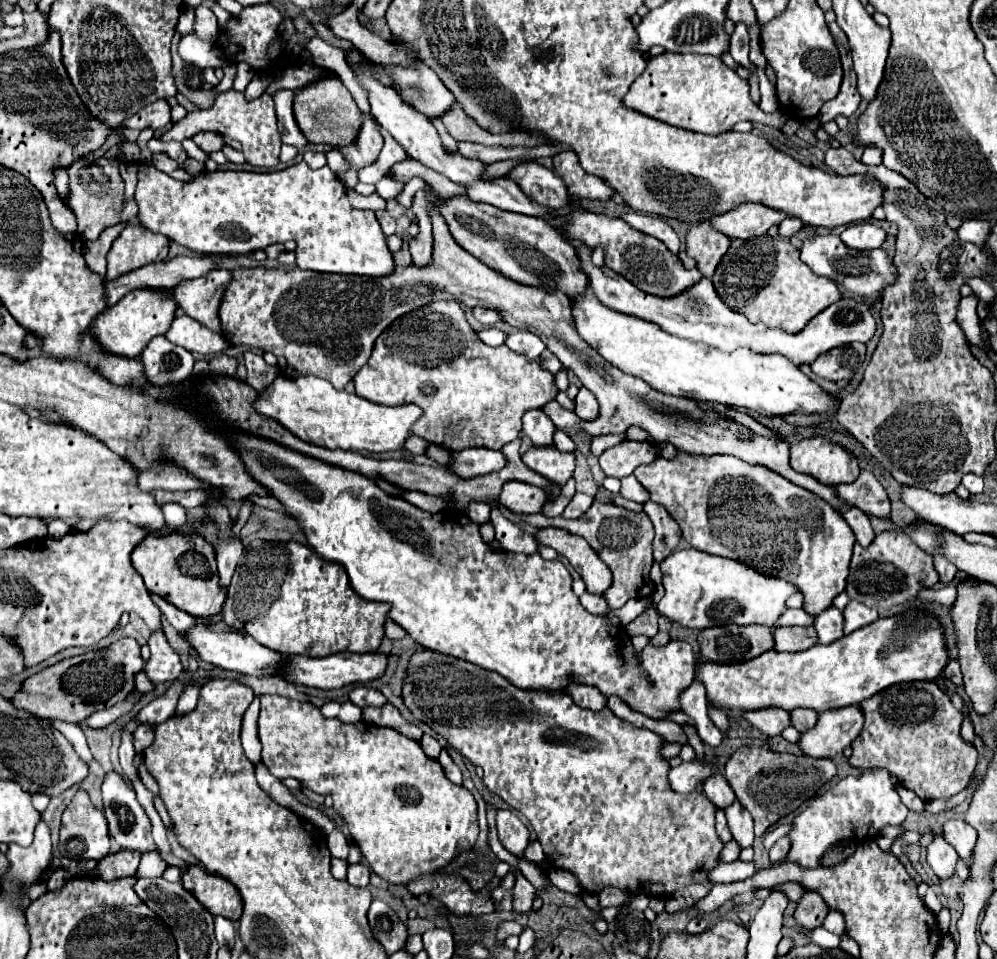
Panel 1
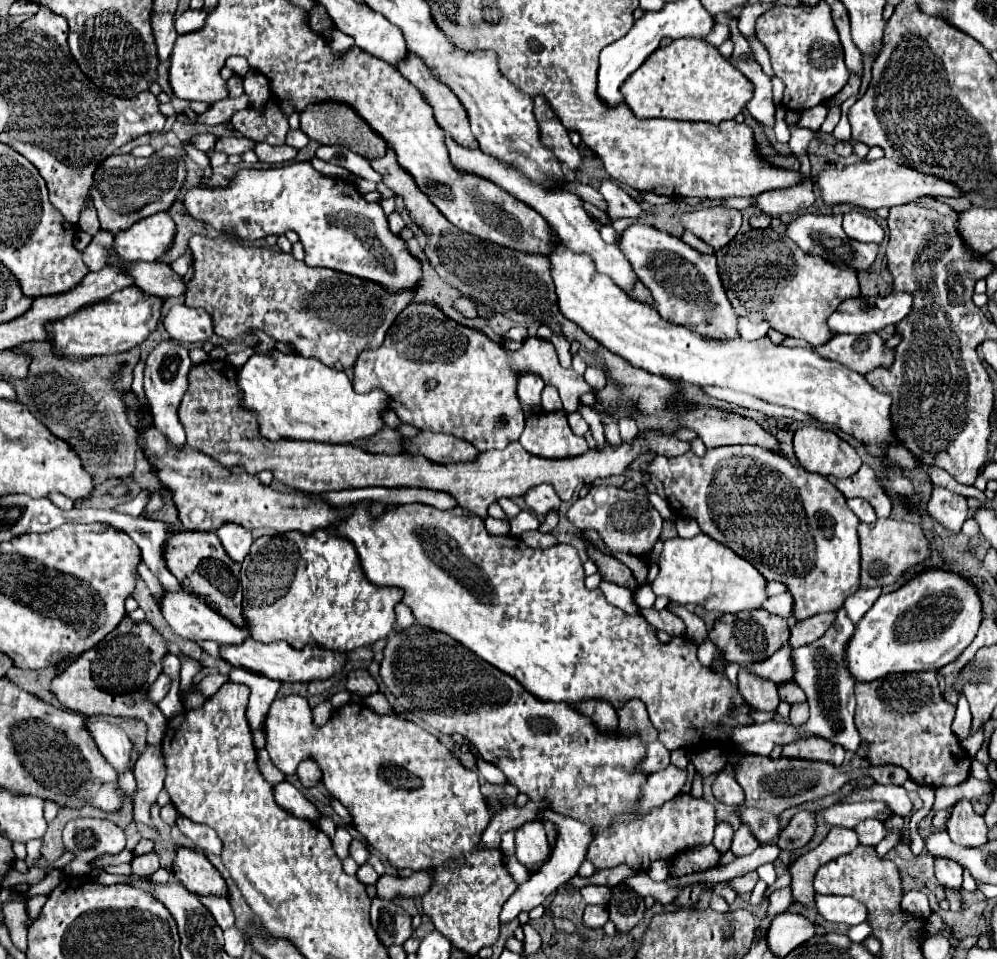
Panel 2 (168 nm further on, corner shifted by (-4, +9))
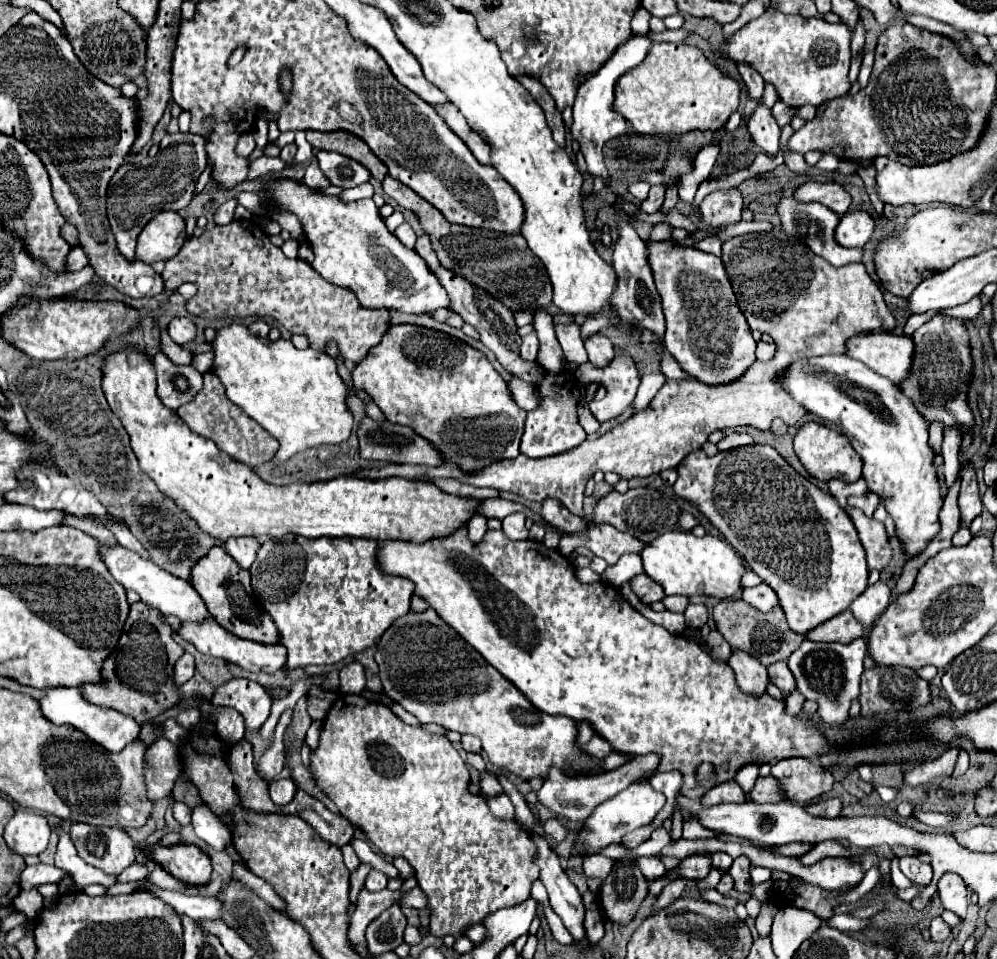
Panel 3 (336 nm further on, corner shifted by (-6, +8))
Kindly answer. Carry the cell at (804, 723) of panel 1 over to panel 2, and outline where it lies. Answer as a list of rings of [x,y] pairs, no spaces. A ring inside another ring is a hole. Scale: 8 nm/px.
[[[789,681],[789,683],[781,683],[781,685],[777,685],[777,689],[779,689],[779,697],[781,697],[781,701],[787,701],[789,705],[807,701],[807,697],[803,695],[803,689],[801,689],[797,683],[793,683],[793,681]]]

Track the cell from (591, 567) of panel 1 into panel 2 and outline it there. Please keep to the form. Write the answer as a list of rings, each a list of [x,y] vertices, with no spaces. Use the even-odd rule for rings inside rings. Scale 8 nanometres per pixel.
[[[585,541],[585,545],[587,545],[589,557],[597,563],[599,573],[603,575],[603,579],[613,581],[613,583],[617,583],[617,585],[621,585],[621,587],[627,587],[629,591],[637,591],[637,589],[639,589],[639,583],[637,583],[637,579],[633,577],[633,573],[631,573],[631,569],[629,569],[627,565],[623,565],[621,561],[609,557],[609,555],[605,555],[605,553],[601,553],[599,549],[595,549],[595,547],[593,547],[591,543],[587,543],[587,541]]]

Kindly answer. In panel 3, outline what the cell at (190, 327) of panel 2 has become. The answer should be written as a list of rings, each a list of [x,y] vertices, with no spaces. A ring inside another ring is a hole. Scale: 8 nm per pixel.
[[[179,316],[179,318],[173,318],[167,326],[167,332],[169,336],[173,338],[175,344],[183,346],[187,342],[191,342],[195,336],[197,336],[197,326],[193,320],[189,320],[187,316]]]

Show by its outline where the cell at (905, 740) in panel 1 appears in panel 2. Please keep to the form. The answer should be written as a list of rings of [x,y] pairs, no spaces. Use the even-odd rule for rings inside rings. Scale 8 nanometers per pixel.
[[[895,673],[885,675],[881,679],[869,683],[855,683],[855,727],[861,739],[869,741],[869,757],[871,765],[897,765],[907,769],[911,779],[919,785],[927,787],[947,787],[947,785],[961,785],[969,777],[971,759],[959,745],[959,739],[951,731],[951,723],[955,717],[955,707],[949,705],[937,685],[937,673]]]

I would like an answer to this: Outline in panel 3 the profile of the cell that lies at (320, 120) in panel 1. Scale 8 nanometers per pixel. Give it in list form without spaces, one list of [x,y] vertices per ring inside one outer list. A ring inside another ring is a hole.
[[[309,130],[307,142],[317,150],[333,150],[353,160],[359,160],[377,180],[383,180],[387,174],[387,166],[373,154],[373,150],[359,136],[353,136],[351,132],[313,132]]]

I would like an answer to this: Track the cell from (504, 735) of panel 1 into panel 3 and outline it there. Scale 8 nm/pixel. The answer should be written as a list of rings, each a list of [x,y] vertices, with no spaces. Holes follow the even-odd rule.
[[[431,608],[429,610],[425,610],[425,612],[409,612],[409,614],[405,614],[405,616],[401,616],[399,620],[395,620],[391,626],[389,626],[389,630],[381,636],[381,640],[379,640],[379,644],[377,644],[377,654],[375,654],[375,660],[377,660],[377,664],[379,664],[379,678],[381,678],[381,682],[383,682],[383,692],[391,698],[391,700],[395,700],[397,704],[401,704],[407,712],[411,712],[419,722],[423,722],[423,724],[427,724],[427,722],[435,722],[435,724],[439,724],[439,726],[443,726],[443,728],[447,728],[447,730],[455,730],[455,732],[459,732],[459,734],[473,734],[473,736],[477,736],[479,740],[481,740],[481,744],[483,744],[483,752],[487,754],[487,758],[489,758],[489,762],[495,766],[495,768],[501,768],[501,770],[505,770],[505,772],[509,772],[509,774],[515,774],[515,776],[519,776],[521,780],[531,780],[531,778],[545,778],[545,776],[549,776],[549,768],[559,768],[563,774],[567,774],[567,768],[571,768],[571,772],[573,772],[573,776],[597,776],[597,774],[603,774],[605,770],[601,770],[601,764],[603,764],[603,760],[593,760],[593,756],[585,756],[583,752],[581,752],[581,748],[577,748],[577,722],[575,720],[571,720],[571,718],[567,718],[567,716],[551,716],[551,714],[545,714],[545,712],[541,712],[541,710],[537,710],[505,676],[501,676],[477,650],[473,650],[453,628],[449,628],[439,616],[437,616],[437,612],[433,612]]]

